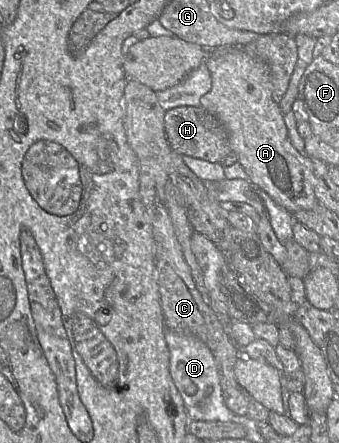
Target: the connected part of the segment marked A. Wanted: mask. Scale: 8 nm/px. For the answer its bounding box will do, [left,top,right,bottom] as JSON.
[200,47,319,214]

